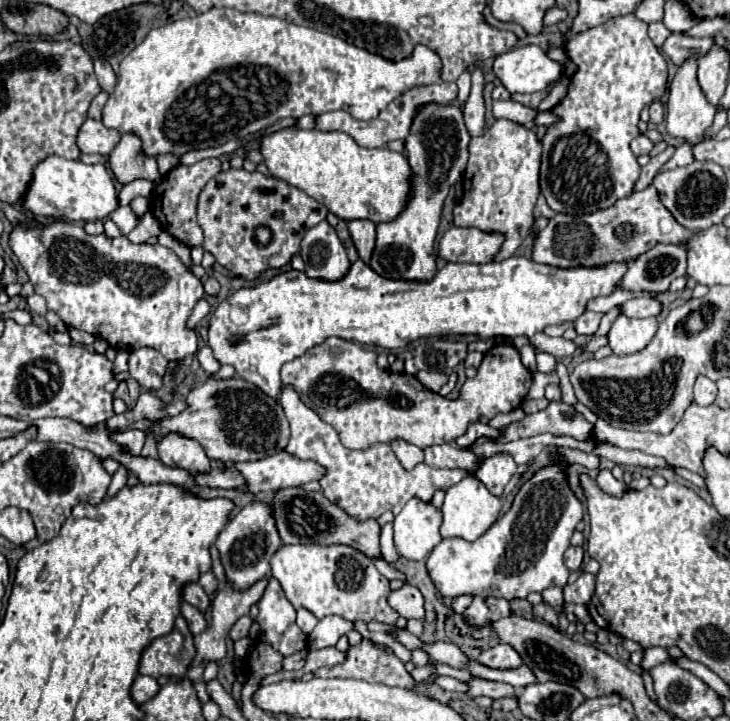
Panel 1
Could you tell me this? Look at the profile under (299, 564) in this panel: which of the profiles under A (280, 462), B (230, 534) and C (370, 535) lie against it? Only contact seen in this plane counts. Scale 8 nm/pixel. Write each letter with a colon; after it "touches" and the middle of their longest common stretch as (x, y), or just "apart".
A: apart
B: touches (271, 556)
C: touches (329, 544)

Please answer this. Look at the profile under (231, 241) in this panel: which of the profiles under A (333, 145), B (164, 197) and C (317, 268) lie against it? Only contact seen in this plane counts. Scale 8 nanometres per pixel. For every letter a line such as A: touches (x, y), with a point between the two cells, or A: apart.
A: touches (303, 191)
B: touches (197, 206)
C: touches (307, 232)

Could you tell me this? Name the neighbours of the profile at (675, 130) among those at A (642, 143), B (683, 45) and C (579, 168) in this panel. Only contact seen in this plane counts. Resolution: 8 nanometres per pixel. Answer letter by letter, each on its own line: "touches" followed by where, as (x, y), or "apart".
A: apart
B: touches (687, 59)
C: touches (668, 90)

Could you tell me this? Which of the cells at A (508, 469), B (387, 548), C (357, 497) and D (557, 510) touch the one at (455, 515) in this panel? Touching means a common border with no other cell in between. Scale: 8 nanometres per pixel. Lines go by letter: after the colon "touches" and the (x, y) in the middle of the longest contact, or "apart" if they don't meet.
A: touches (486, 487)
B: apart
C: touches (457, 483)
D: touches (474, 539)

